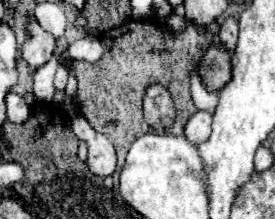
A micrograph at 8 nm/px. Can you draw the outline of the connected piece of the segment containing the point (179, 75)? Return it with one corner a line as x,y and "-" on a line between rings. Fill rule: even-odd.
128,21
122,27
116,27
108,31
102,37
104,43
104,57
98,63
86,63
76,61
74,71
78,79
78,95
82,101
82,113
88,119
90,127
102,135
106,135
118,153
118,167
114,171
114,189
118,187
118,177
124,167
126,153
130,145
150,133
152,129
146,125
142,117
142,97
146,89
154,83
160,83
168,89
168,93
174,99
176,105
176,121
174,129
170,133
182,135
184,125
190,119
190,115
196,113
196,107
190,99
190,87
188,87
188,75
190,65
198,65
202,53
210,45
210,35
196,31
194,25
188,25
184,33
178,37
170,37
164,33
160,23
152,21

